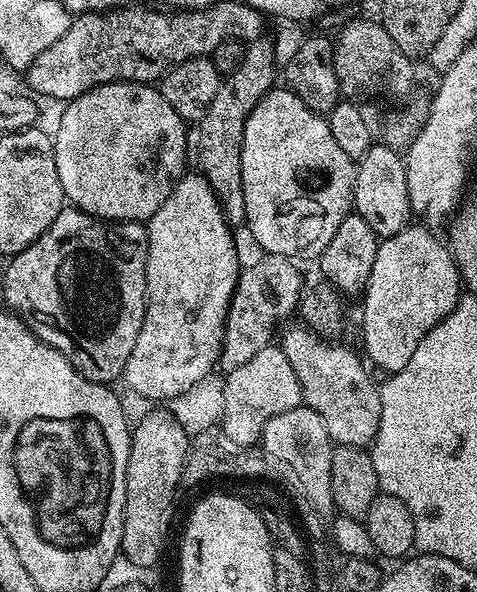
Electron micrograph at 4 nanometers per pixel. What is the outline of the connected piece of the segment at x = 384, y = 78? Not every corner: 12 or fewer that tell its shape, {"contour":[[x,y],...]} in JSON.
{"contour":[[376,20],[338,28],[340,94],[403,97],[416,66]]}

